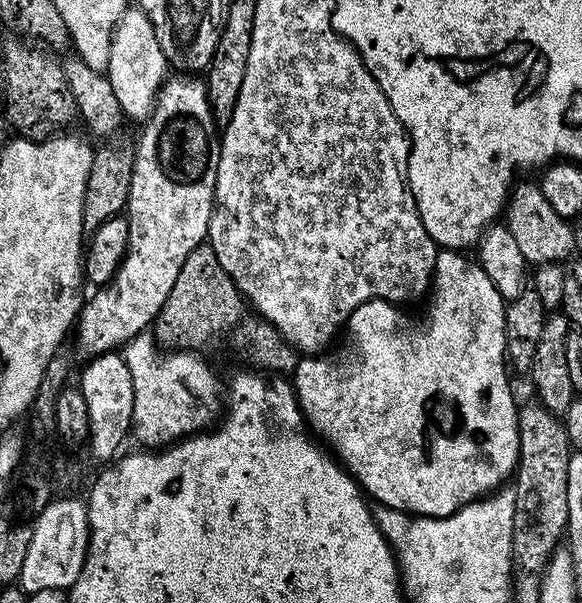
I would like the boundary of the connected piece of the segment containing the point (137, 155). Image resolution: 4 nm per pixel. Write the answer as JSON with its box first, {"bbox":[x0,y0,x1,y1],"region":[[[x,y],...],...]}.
{"bbox":[75,78,221,358],"region":[[[197,78],[177,79],[181,80],[165,80],[152,112],[144,121],[145,129],[142,130],[141,137],[135,140],[127,205],[129,245],[123,262],[118,266],[113,279],[98,287],[94,291],[97,293],[82,303],[75,321],[77,348],[85,358],[104,356],[106,352],[120,349],[131,338],[146,331],[156,320],[163,302],[167,302],[167,294],[171,294],[171,286],[175,286],[175,277],[179,275],[183,262],[187,262],[187,254],[206,243],[209,234],[221,157],[219,129],[213,121],[204,83]]]}

